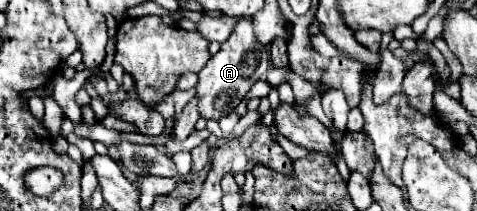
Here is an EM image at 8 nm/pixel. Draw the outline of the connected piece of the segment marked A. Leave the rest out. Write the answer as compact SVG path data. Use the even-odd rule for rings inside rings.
M241 18L235 26L231 38L221 44L221 50L205 64L205 68L199 72L197 82L197 110L201 118L205 120L219 120L233 112L233 108L245 98L245 94L251 90L251 86L269 70L269 48L261 42L257 42L253 34L253 22L249 18Z

